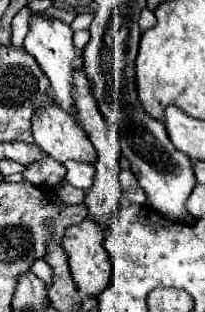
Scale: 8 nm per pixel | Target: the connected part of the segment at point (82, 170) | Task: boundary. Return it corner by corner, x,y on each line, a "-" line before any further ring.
69,160
69,162
65,162
65,168
67,168
67,174
65,174
67,184
71,184
75,188
81,188
81,190
89,190
91,188
93,176
95,176
95,168
93,166
77,164
75,160

